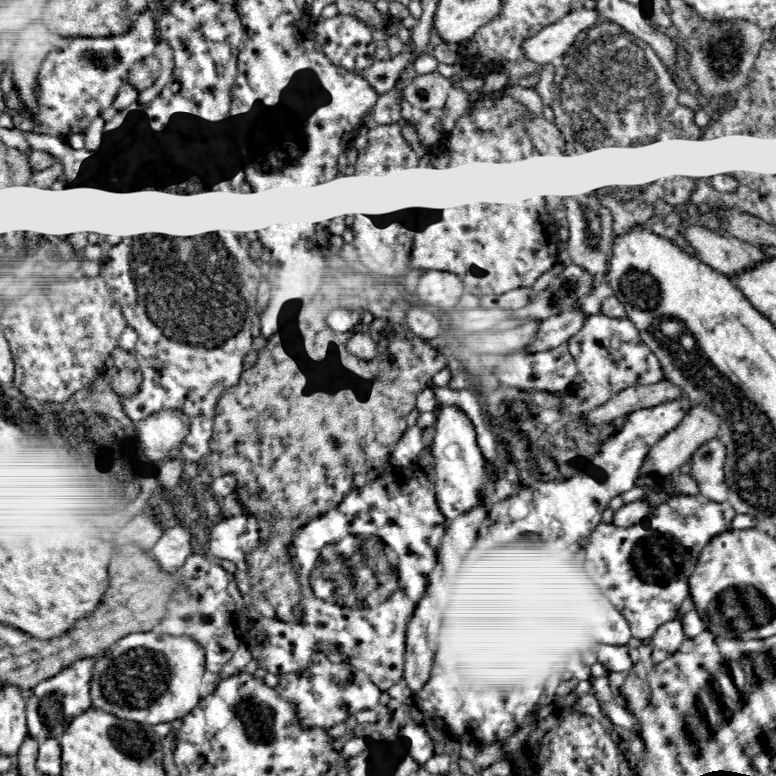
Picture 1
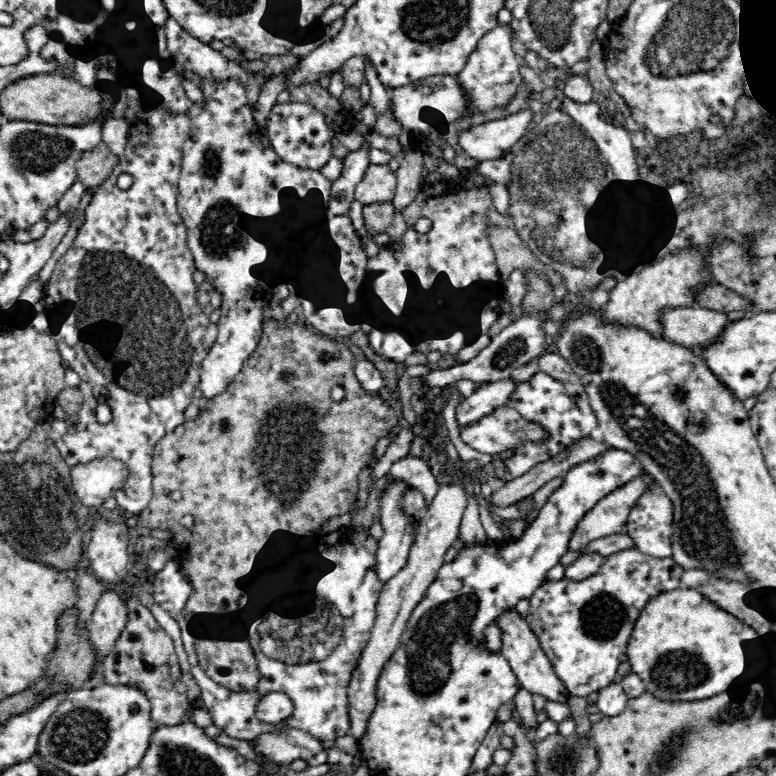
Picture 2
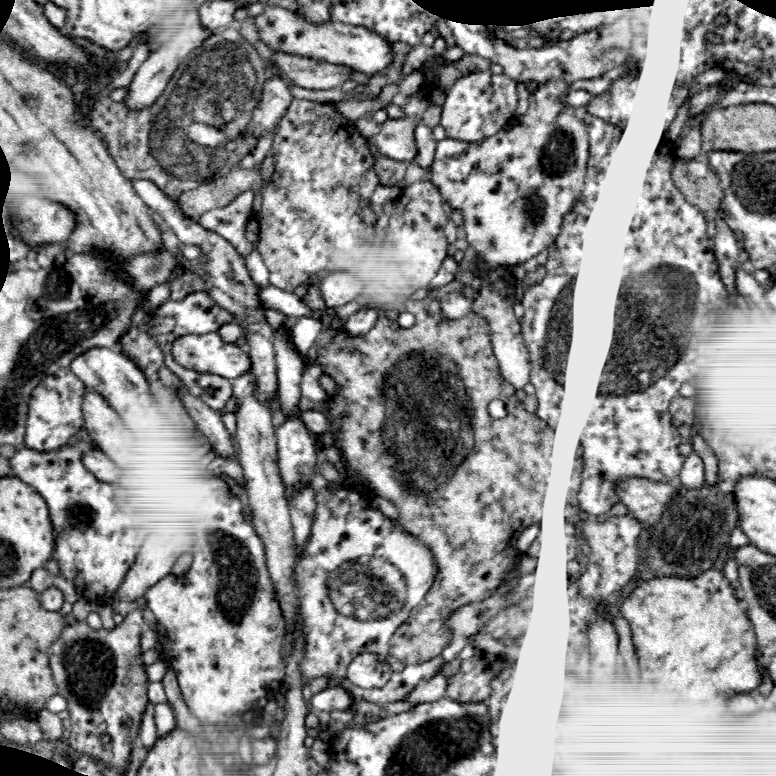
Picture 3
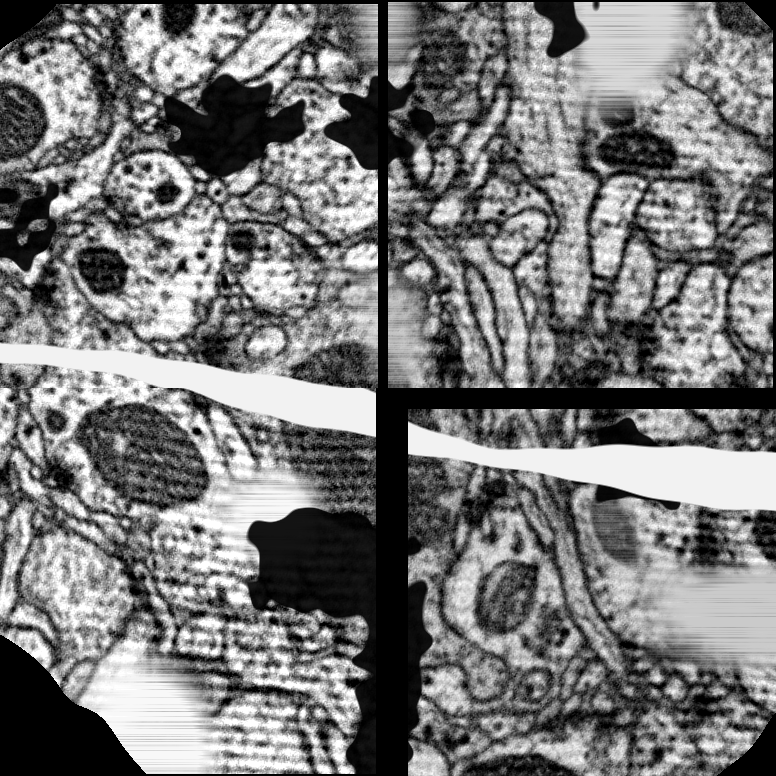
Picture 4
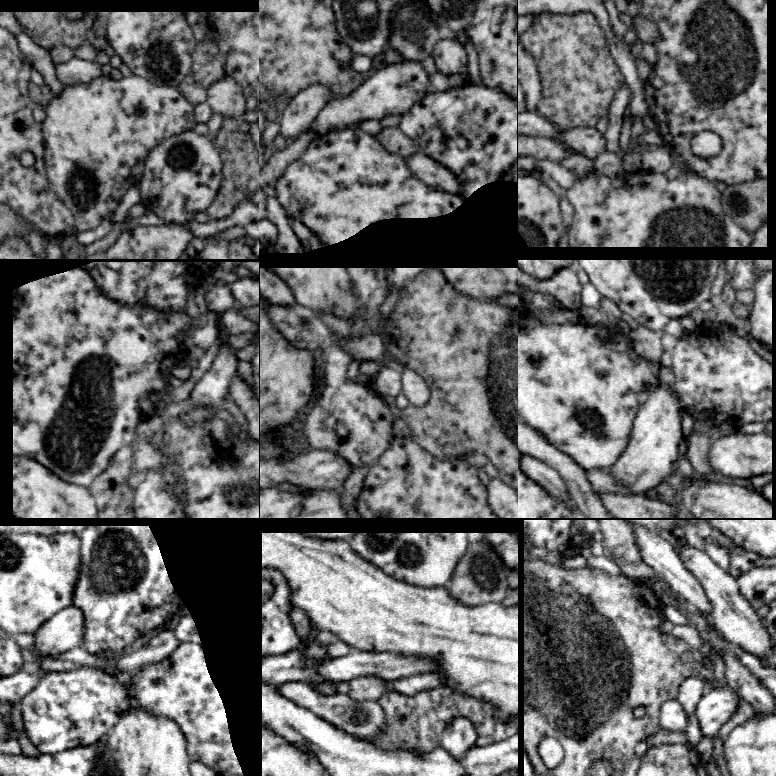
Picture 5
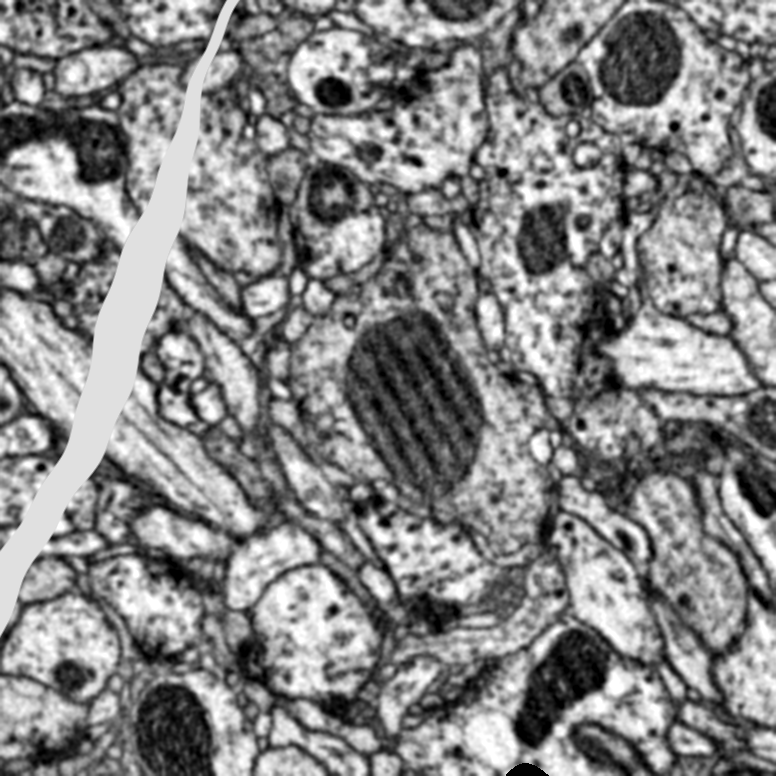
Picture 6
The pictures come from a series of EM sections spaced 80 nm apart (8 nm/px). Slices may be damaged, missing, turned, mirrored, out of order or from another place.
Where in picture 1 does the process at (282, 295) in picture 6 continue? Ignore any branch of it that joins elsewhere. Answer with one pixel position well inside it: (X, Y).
(442, 290)

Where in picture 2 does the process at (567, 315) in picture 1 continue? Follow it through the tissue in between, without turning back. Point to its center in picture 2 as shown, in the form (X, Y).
(489, 397)

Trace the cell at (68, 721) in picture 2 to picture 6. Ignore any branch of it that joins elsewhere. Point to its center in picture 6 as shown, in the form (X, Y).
(605, 594)

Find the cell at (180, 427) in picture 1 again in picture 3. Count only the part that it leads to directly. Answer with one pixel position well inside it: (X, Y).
(645, 500)

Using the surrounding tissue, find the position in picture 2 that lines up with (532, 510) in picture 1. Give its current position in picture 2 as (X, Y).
(473, 571)

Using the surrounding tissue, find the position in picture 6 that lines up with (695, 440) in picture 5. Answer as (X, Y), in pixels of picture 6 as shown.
(209, 557)

